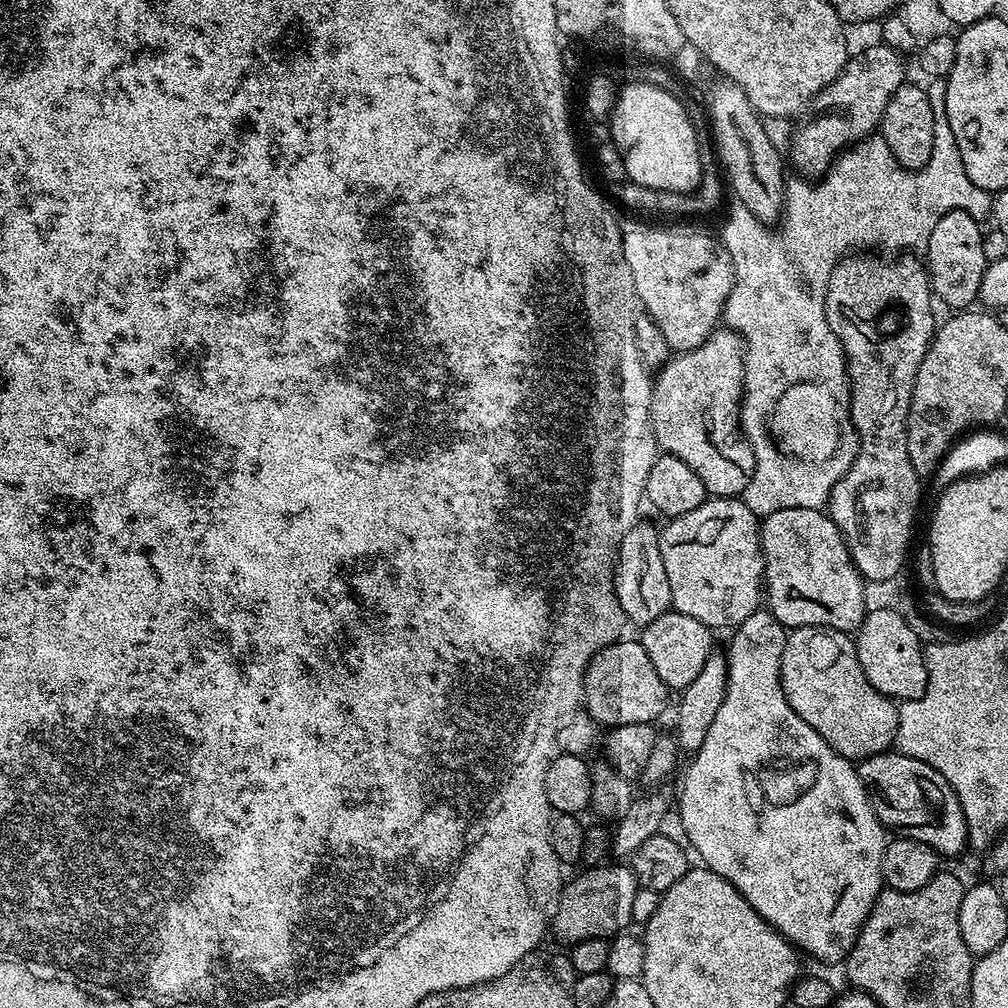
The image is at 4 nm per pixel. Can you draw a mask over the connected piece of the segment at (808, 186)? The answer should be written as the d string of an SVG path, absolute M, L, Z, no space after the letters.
M933 79L926 89L935 115L934 144L930 160L920 171L880 160L882 140L879 135L873 134L845 151L815 183L808 178L787 181L784 210L778 224L780 232L775 232L775 227L754 218L754 214L742 206L729 210L722 239L732 259L736 281L730 290L722 320L744 340L741 428L746 424L760 424L760 416L764 416L768 400L772 400L772 396L776 396L776 392L780 392L788 380L804 380L804 376L824 376L824 380L832 380L832 376L840 376L840 357L844 355L844 347L834 330L830 330L824 309L824 295L834 266L847 257L850 250L867 249L864 248L867 244L885 244L892 254L901 250L916 250L912 248L920 250L925 247L938 220L951 211L965 211L979 222L991 217L993 197L986 190L974 186L974 182L970 182L970 174L966 174L966 166L962 166L962 154L958 154L954 130L950 130L950 122L946 118L945 81Z

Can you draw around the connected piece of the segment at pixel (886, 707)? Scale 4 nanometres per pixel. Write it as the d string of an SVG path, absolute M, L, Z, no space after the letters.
M793 628L784 637L780 685L786 702L839 756L859 762L889 751L898 730L897 701L884 696L862 674L855 639L833 628Z

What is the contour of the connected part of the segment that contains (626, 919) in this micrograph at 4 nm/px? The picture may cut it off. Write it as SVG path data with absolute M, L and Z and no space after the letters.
M608 862L603 866L588 866L581 876L561 887L554 911L550 916L550 928L569 945L590 938L611 938L632 924L630 909L634 906L634 894L637 890L636 876L631 867L624 862Z

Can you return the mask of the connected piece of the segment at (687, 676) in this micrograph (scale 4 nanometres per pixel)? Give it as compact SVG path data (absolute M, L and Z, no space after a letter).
M670 610L654 622L643 625L642 634L639 633L640 645L646 650L646 655L650 658L654 670L658 670L658 678L669 690L682 690L698 678L706 658L714 650L712 644L713 629L707 628L698 618L690 618L690 614L682 614L675 610Z

